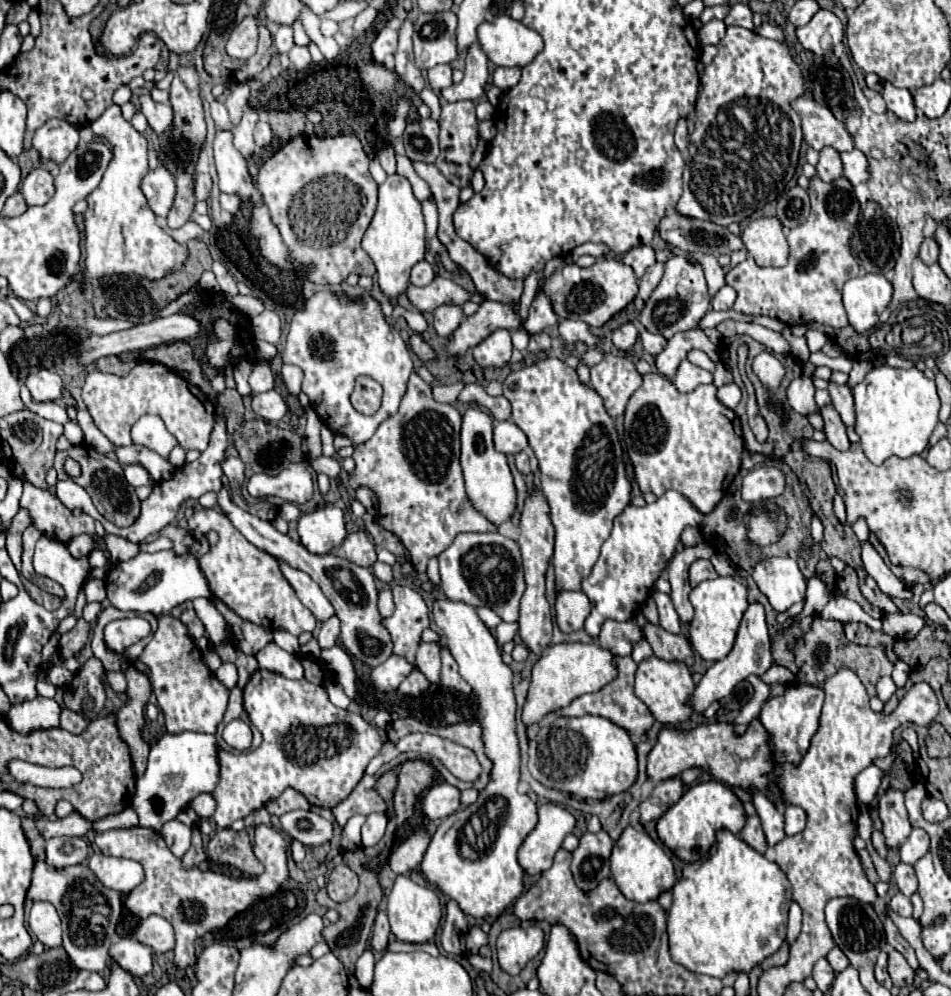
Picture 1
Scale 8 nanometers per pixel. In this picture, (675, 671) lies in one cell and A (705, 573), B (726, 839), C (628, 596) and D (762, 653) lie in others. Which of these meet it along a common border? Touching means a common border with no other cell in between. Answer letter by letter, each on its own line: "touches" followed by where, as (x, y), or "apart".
A: apart
B: apart
C: apart
D: touches (689, 699)

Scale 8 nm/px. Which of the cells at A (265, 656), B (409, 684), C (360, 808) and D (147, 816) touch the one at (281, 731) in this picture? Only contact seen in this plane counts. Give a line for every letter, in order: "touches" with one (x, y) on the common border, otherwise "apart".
A: touches (280, 674)
B: apart
C: touches (348, 794)
D: touches (219, 769)

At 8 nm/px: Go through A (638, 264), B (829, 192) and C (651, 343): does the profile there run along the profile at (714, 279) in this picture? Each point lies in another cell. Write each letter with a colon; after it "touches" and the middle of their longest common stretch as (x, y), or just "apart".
A: apart
B: touches (725, 276)
C: apart

